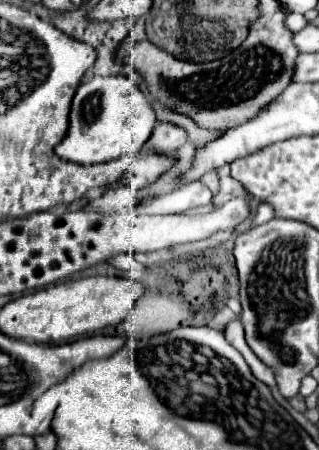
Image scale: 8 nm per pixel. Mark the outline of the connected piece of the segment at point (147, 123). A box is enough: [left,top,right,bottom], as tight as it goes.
[56,76,154,166]

